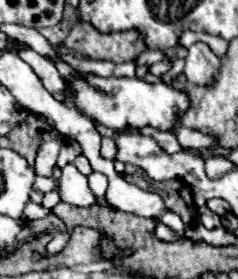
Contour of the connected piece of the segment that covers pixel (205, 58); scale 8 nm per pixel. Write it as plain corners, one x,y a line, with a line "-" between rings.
193,44
185,58
185,76
193,84
211,86
221,68
221,58
215,56
207,44

